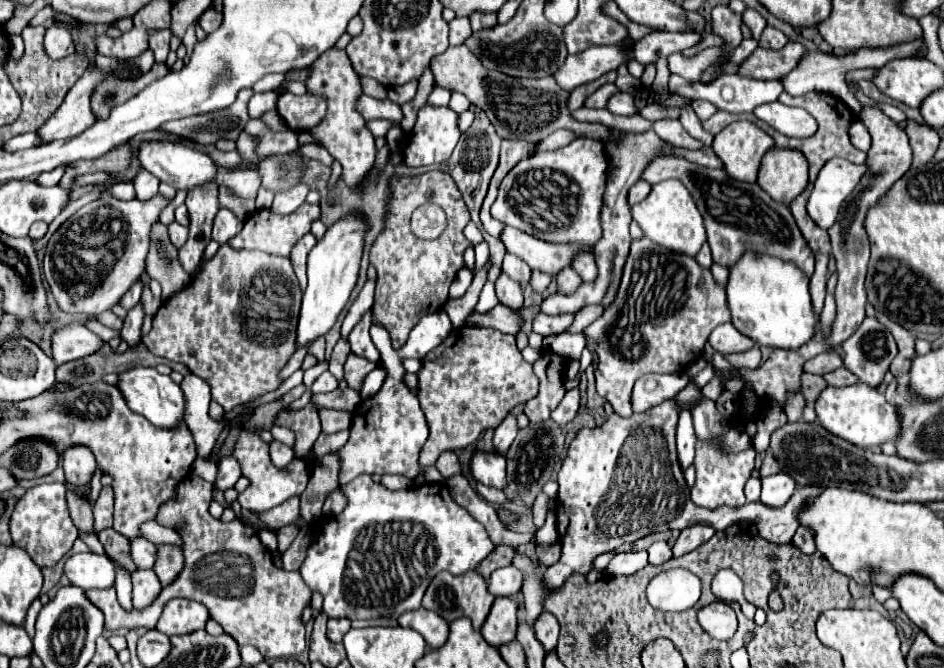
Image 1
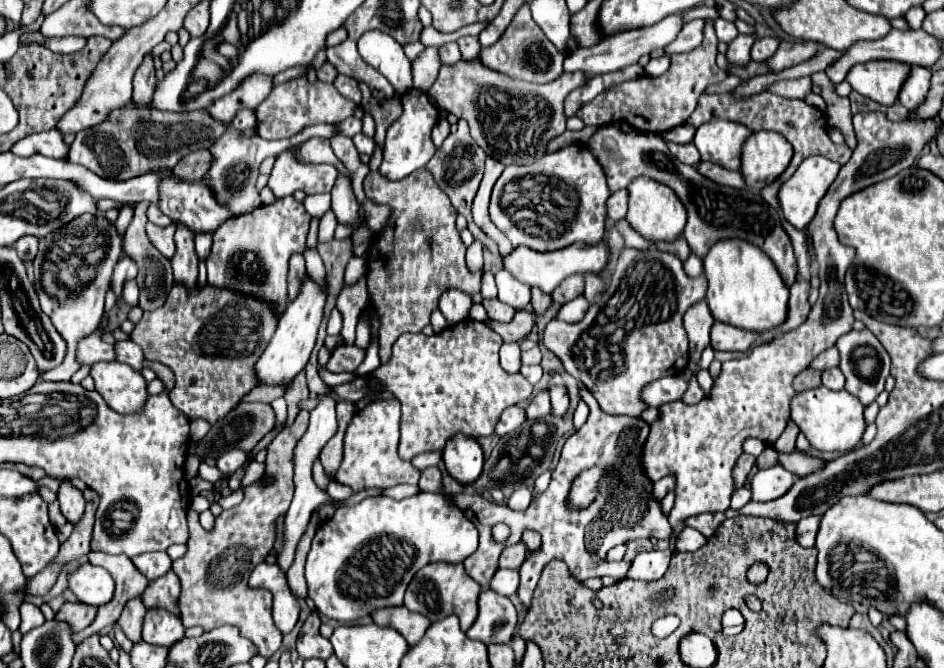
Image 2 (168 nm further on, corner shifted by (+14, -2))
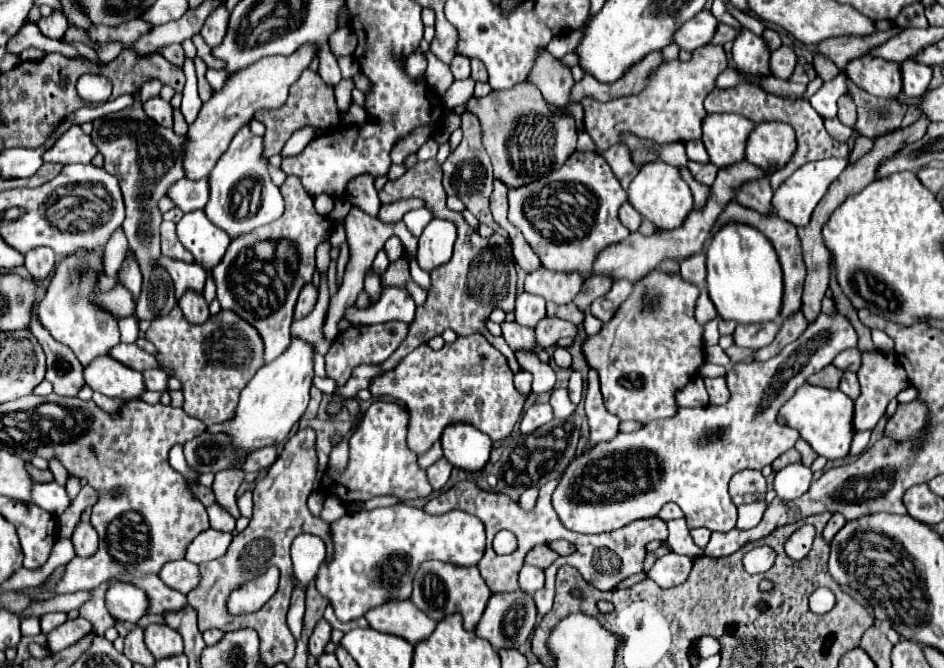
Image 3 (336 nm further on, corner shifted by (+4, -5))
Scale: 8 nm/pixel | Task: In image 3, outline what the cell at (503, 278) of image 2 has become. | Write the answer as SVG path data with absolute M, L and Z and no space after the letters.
M517 293L515 299L515 321L521 325L529 325L535 327L537 321L541 321L545 317L545 301L539 295L533 293Z

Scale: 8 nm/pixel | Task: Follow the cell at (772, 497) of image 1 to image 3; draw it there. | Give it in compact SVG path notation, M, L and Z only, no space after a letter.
M793 463L775 473L773 489L777 497L785 501L793 501L799 499L809 489L811 481L813 481L813 471L803 463Z

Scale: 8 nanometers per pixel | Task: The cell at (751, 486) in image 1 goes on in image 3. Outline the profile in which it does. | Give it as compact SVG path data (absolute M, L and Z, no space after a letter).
M753 501L753 503L747 503L747 505L739 505L739 519L737 519L737 529L749 529L749 527L755 527L761 517L763 517L763 511L765 511L767 503L765 501Z

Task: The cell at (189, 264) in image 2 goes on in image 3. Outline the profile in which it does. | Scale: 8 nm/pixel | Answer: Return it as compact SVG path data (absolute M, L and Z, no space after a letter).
M187 289L187 291L183 293L183 297L179 299L179 307L181 307L181 311L185 313L187 321L191 321L191 323L207 321L207 317L211 315L203 293L197 293L197 291L191 291L191 289Z

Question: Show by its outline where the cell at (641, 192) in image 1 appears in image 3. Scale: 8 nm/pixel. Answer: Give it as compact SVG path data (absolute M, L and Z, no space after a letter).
M625 201L623 205L621 205L621 209L619 209L619 219L621 219L621 223L629 229L629 231L635 231L639 225L641 225L641 215L633 209L633 205L629 203L629 201Z

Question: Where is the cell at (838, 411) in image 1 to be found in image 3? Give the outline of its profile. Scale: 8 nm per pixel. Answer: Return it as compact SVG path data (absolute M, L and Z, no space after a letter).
M803 385L779 411L779 417L785 419L787 425L793 425L801 433L801 437L815 449L817 455L823 455L825 459L845 459L849 455L849 447L855 437L853 427L853 415L855 405L853 399L849 399L839 389L825 389L815 385Z

